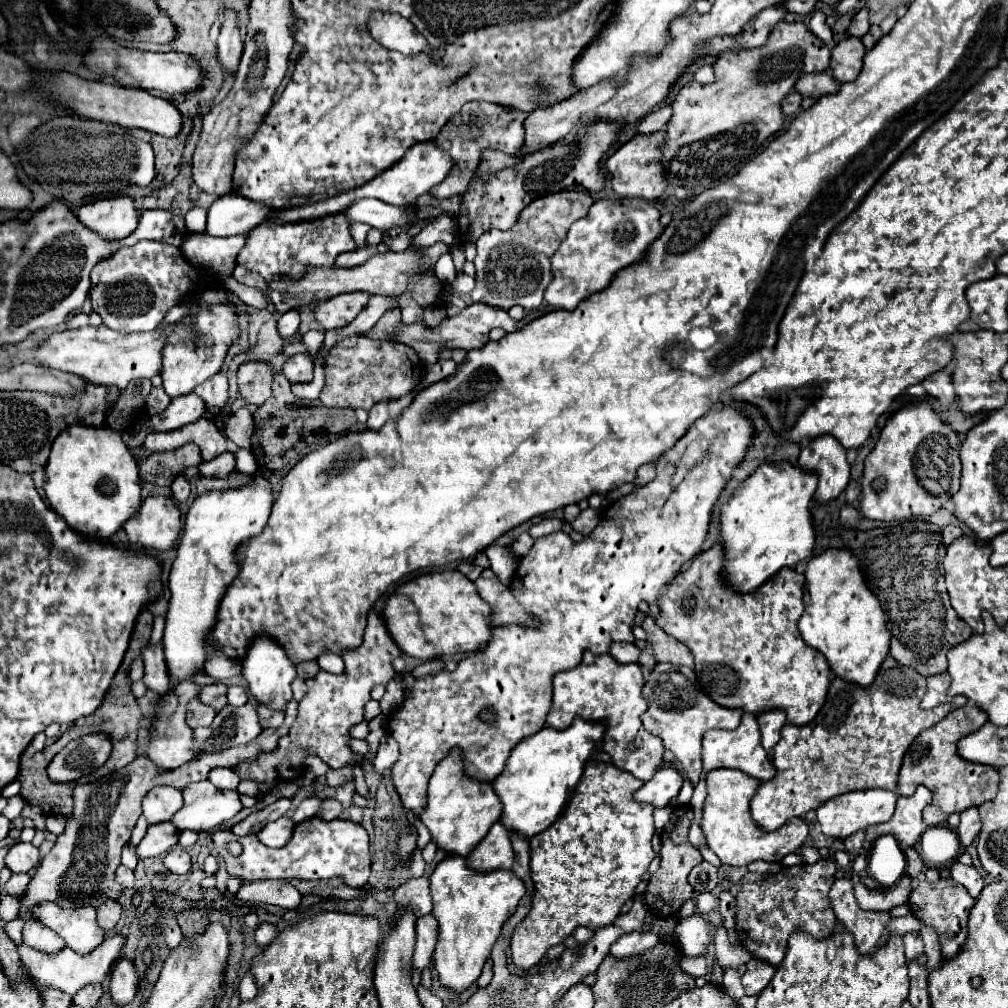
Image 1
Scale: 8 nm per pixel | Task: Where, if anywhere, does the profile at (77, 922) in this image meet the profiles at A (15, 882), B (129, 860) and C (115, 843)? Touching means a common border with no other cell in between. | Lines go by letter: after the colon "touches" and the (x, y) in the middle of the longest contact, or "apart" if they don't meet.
A: apart
B: apart
C: touches (61, 907)

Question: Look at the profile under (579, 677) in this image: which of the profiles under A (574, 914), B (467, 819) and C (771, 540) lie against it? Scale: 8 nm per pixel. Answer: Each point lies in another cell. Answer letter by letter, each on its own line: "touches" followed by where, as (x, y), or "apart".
A: touches (628, 772)
B: apart
C: apart

